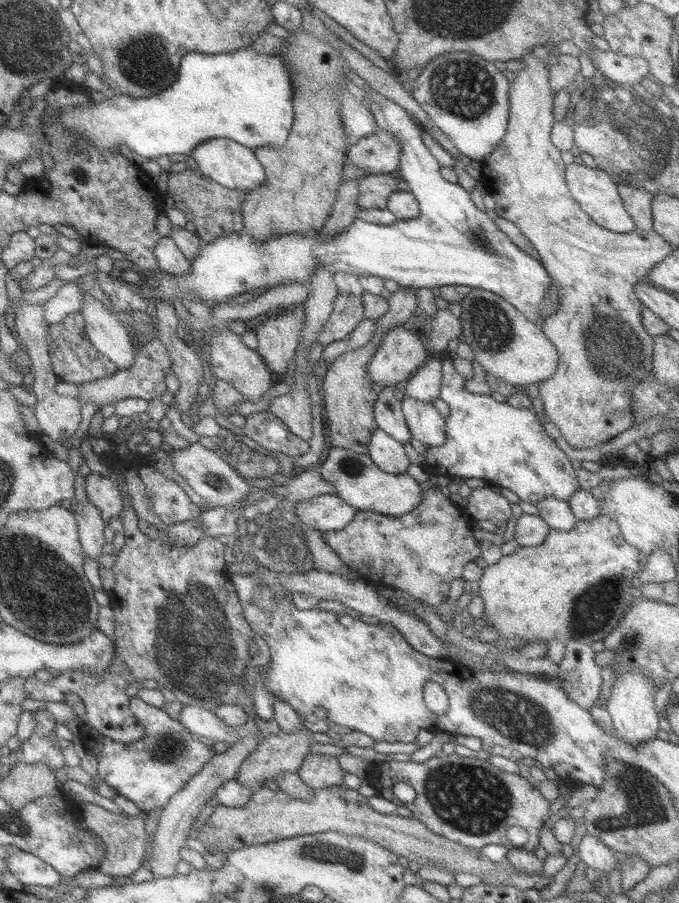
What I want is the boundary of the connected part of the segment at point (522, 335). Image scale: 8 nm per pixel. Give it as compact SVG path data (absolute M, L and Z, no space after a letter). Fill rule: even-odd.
M479 289L470 290L470 293L459 303L462 307L462 314L459 316L462 322L461 340L472 349L474 353L473 361L478 362L489 376L517 387L539 384L555 374L556 367L558 367L556 348L544 334L541 326L528 320L519 309L514 308L500 296Z

